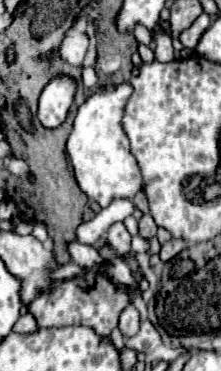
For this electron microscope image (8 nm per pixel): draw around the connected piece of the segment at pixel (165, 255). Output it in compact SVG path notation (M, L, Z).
M170 239L168 243L162 245L162 249L160 249L160 259L162 259L162 261L170 261L170 259L176 257L184 247L186 247L186 241L182 241L182 239Z

